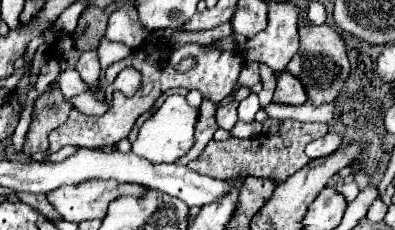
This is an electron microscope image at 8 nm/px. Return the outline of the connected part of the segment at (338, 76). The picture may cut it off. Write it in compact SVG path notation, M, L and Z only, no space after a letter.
M306 24L300 26L300 52L296 56L296 60L292 60L286 68L290 74L294 74L298 80L302 80L306 92L308 92L308 102L314 106L320 104L330 104L334 102L340 92L342 86L350 74L350 62L346 56L346 44L340 38L338 32L334 32L328 24L322 26L314 26L314 24Z

